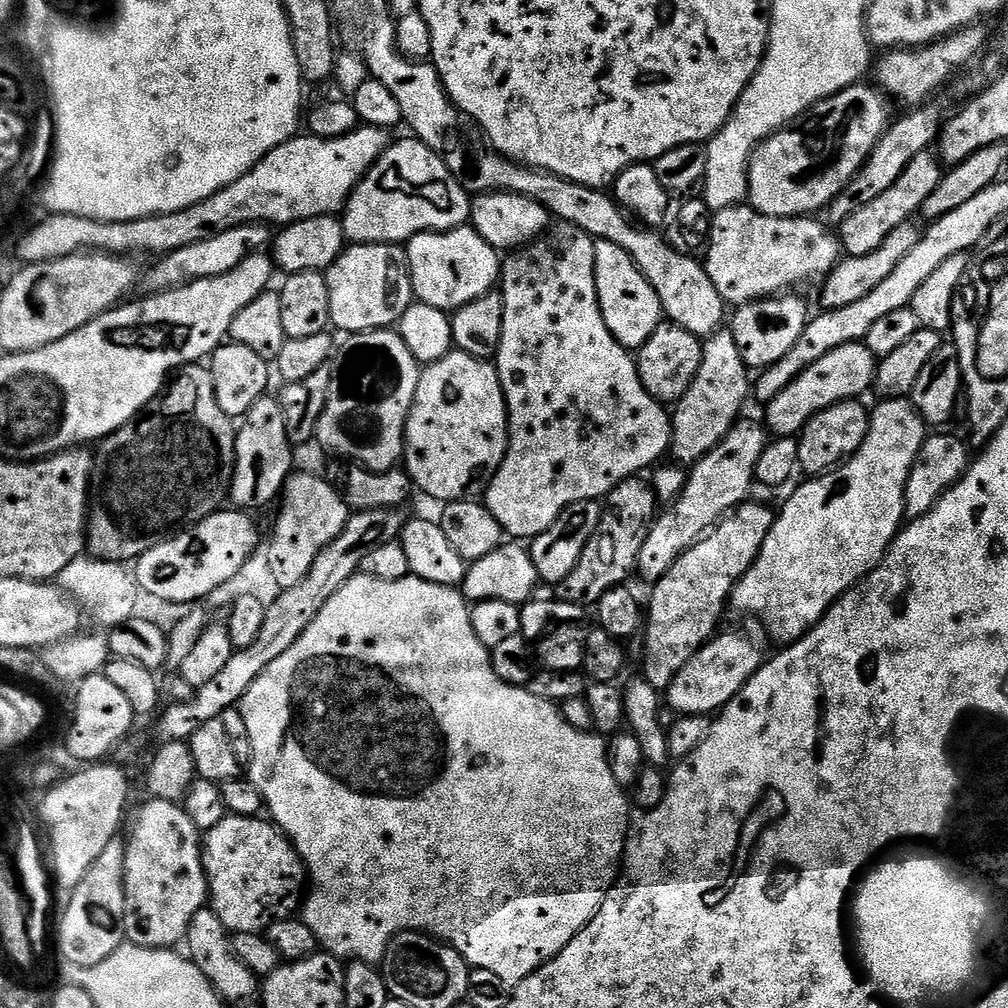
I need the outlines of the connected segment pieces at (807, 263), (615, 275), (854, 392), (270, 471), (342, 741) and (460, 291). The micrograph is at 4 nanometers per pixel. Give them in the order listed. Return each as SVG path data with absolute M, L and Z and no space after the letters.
M737 206L715 213L706 232L706 267L710 274L710 282L718 286L718 294L722 294L725 305L755 304L758 300L767 300L769 296L778 296L789 290L799 289L796 288L799 284L822 285L834 270L834 266L840 263L842 249L837 233L831 227L821 224L816 218L807 216L767 216L751 206Z
M596 241L594 250L594 274L596 275L596 297L602 310L606 326L621 346L629 350L639 350L648 341L650 334L662 323L662 309L654 286L638 270L638 266L614 242Z
M862 342L838 346L838 350L830 350L830 354L822 354L814 366L806 366L782 394L767 401L768 408L762 415L763 423L773 437L799 437L804 427L822 410L834 406L843 400L854 400L863 397L863 392L876 383L876 366L878 357Z
M265 394L261 400L254 402L247 416L243 417L236 434L236 465L232 475L232 490L230 500L237 509L253 510L264 508L268 503L275 501L284 491L284 483L293 475L292 452L294 446L288 441L286 434L286 418L282 418L282 406L275 395Z
M363 574L351 576L340 587L338 594L334 594L334 598L330 598L330 602L326 602L326 606L322 606L322 614L318 614L318 618L314 618L314 622L310 622L310 626L306 626L306 630L298 638L298 642L294 642L294 646L290 646L290 650L286 650L286 654L274 658L274 662L270 662L270 666L266 666L266 670L262 670L262 674L258 674L258 678L250 686L250 690L246 690L246 694L241 698L238 707L246 722L246 734L250 734L250 746L252 747L252 762L248 765L246 779L260 792L260 796L264 800L264 808L272 823L291 840L296 848L296 853L304 859L306 876L310 881L310 891L302 904L302 919L306 926L313 931L317 945L327 955L337 958L352 956L348 958L362 964L376 966L383 961L386 946L398 932L427 932L428 935L435 936L442 943L458 950L458 954L462 954L462 958L468 963L469 969L490 970L495 976L502 978L504 984L515 986L521 984L526 978L530 978L530 974L534 974L546 962L550 962L550 958L554 958L559 952L566 950L566 946L570 946L574 934L581 932L590 922L590 918L594 918L594 914L598 914L598 910L602 910L602 902L606 902L606 894L616 883L624 858L624 846L628 843L630 835L630 824L628 828L630 796L625 789L621 788L614 778L613 771L610 770L608 744L605 737L595 731L579 732L574 730L574 726L570 726L570 722L566 722L563 711L557 705L546 702L542 698L534 698L534 694L530 694L527 687L516 688L513 684L507 684L502 682L502 678L498 678L498 674L494 674L491 651L482 642L478 642L478 634L474 634L469 601L464 599L463 591L457 590L455 587L447 588L441 584L426 582L411 574L398 582L382 582Z
M471 226L452 228L448 232L423 232L407 241L406 251L413 297L446 313L493 291L502 276L501 253L490 247Z

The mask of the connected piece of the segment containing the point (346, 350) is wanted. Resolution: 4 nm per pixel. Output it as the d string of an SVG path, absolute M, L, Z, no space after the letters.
M396 330L354 332L345 340L341 348L339 345L335 349L331 361L330 394L315 439L326 451L345 456L345 461L362 464L371 472L388 472L401 463L404 455L404 431L422 365Z

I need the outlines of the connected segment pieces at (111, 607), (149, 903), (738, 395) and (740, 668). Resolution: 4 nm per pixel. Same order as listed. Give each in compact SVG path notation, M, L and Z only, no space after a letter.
M85 554L74 558L74 562L70 562L70 566L60 572L58 584L75 599L87 615L88 612L92 615L92 620L98 627L111 630L133 619L137 615L136 603L142 600L135 575L126 569L124 564L97 560L95 556Z
M149 799L147 803L141 806L140 813L132 824L132 833L126 836L124 846L124 934L127 943L143 948L172 950L185 943L190 922L210 900L208 879L204 873L202 834L194 826L194 822L190 822L190 814L186 814L179 803L154 799Z
M731 330L715 332L703 341L702 362L690 390L676 401L672 417L672 443L670 452L679 463L691 466L699 462L710 450L714 450L726 438L726 434L741 419L744 403L750 400L750 369L738 354L738 342L734 342Z
M724 632L712 637L707 644L701 646L678 670L674 682L666 689L666 704L676 711L676 714L683 716L704 716L711 717L719 713L739 694L742 686L750 682L752 675L760 669L760 665L766 659L766 653L760 649L760 644L752 636L744 632Z

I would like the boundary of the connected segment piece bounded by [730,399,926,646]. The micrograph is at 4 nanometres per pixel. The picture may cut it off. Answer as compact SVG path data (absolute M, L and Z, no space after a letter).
M907 399L880 400L877 405L878 406L876 409L874 407L871 409L870 419L868 422L868 433L866 434L866 438L862 442L862 446L858 449L855 456L848 457L848 459L845 460L843 464L833 468L830 472L825 472L823 476L805 479L806 482L804 485L801 486L801 488L796 488L793 490L792 497L790 497L789 500L786 501L784 504L784 509L779 509L776 521L774 522L774 526L770 530L770 534L766 534L766 542L762 542L762 550L760 551L760 556L754 562L754 566L750 566L750 570L746 570L746 574L744 575L744 577L742 577L742 579L740 579L739 582L737 582L734 590L732 591L730 597L731 611L734 610L736 612L745 612L745 614L748 616L762 616L764 618L767 618L767 620L770 621L771 626L774 628L774 632L777 638L781 640L779 642L781 645L787 646L795 641L801 640L805 636L805 634L809 632L811 628L813 628L813 626L824 617L824 615L827 614L828 609L831 608L832 605L835 604L836 601L844 595L844 593L856 587L856 585L859 584L860 581L864 579L864 577L871 574L871 572L873 572L873 570L875 570L875 568L878 567L878 565L882 561L884 561L884 556L888 553L888 547L892 545L893 540L896 539L896 533L900 531L902 525L905 523L906 517L904 514L904 491L906 490L906 478L910 478L910 470L914 466L914 458L918 458L918 450L922 450L922 446L924 445L926 439L926 425L924 423L924 419L922 419L922 417L920 417L919 414L916 413L915 406L913 406L912 403L910 403Z

